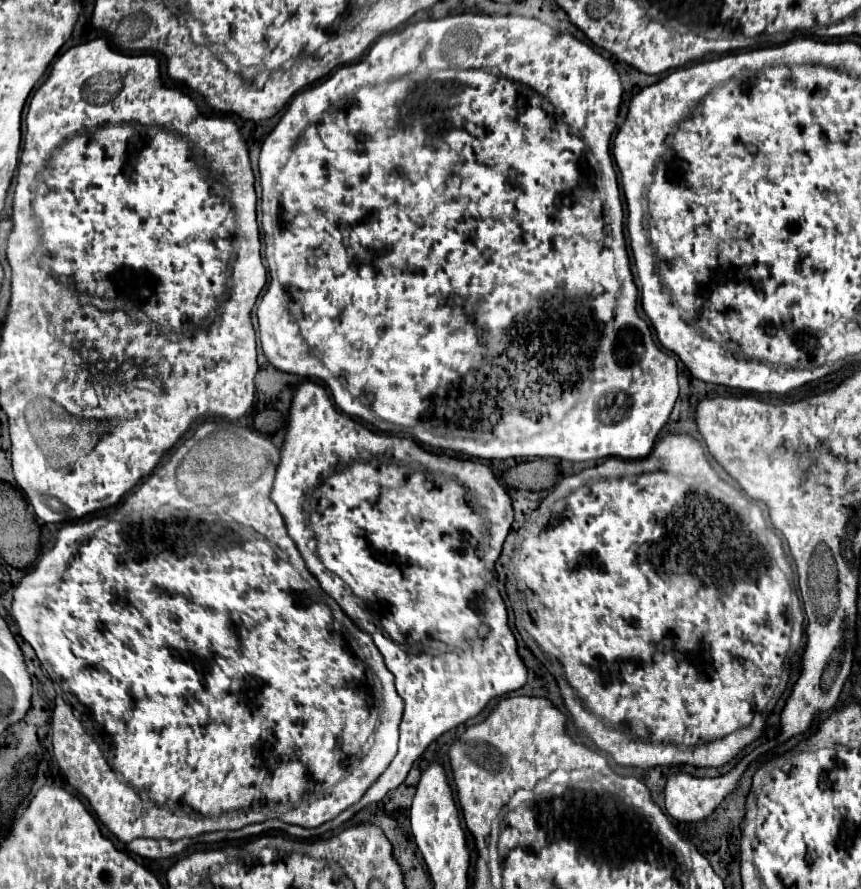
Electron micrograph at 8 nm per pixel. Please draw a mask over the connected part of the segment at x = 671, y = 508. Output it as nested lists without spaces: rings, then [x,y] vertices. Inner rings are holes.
[[[672,433],[672,435],[666,435],[664,439],[660,439],[648,457],[642,457],[636,461],[608,459],[604,465],[584,469],[580,475],[564,477],[556,485],[556,489],[550,493],[550,497],[544,499],[544,505],[542,505],[542,509],[546,509],[556,499],[564,497],[562,511],[552,515],[552,519],[544,527],[538,527],[534,523],[528,529],[528,533],[520,545],[520,551],[516,555],[516,561],[518,561],[516,583],[518,583],[520,595],[522,595],[520,597],[520,601],[522,601],[522,625],[536,639],[540,649],[550,659],[556,659],[562,665],[568,685],[576,691],[578,699],[592,711],[592,713],[588,713],[588,709],[584,709],[584,705],[580,705],[580,701],[576,701],[576,695],[572,691],[560,691],[564,705],[566,705],[566,709],[573,719],[576,733],[588,737],[600,751],[612,755],[612,759],[620,767],[640,767],[640,769],[652,769],[652,767],[660,767],[660,765],[722,767],[722,765],[730,763],[746,745],[754,743],[758,737],[764,735],[766,717],[764,715],[760,717],[758,709],[764,710],[767,705],[774,701],[772,697],[778,695],[782,681],[784,681],[784,675],[788,673],[786,671],[788,669],[786,667],[788,657],[794,655],[798,645],[800,647],[804,635],[805,617],[801,601],[794,593],[794,589],[790,587],[788,575],[778,565],[778,557],[780,555],[784,557],[782,539],[776,535],[776,531],[764,519],[762,509],[756,503],[750,503],[738,491],[732,491],[732,495],[730,495],[730,490],[732,490],[732,486],[723,482],[716,475],[716,471],[710,467],[708,459],[706,459],[704,447],[694,437],[690,437],[686,433],[682,433],[682,435]],[[592,477],[602,477],[606,481],[586,483]],[[600,717],[606,719],[608,723],[612,723],[616,729],[620,729],[620,731],[624,731],[636,739],[642,739],[642,741],[630,741],[628,735],[602,723]]]

